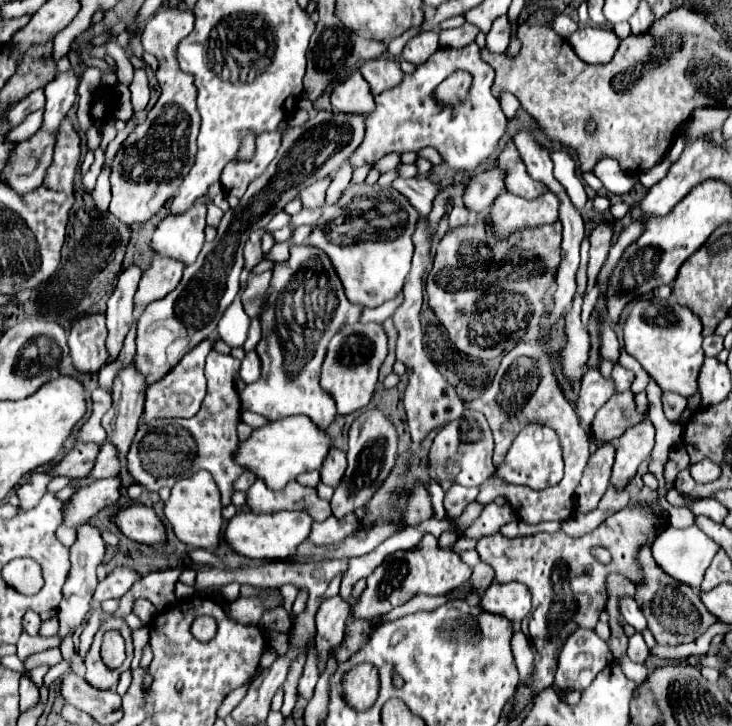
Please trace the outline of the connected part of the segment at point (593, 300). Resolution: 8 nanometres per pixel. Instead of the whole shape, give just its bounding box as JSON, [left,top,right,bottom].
[581,285,600,328]

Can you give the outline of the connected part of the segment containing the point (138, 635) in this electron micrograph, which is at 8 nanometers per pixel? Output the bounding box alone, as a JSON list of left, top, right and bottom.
[131,626,149,670]

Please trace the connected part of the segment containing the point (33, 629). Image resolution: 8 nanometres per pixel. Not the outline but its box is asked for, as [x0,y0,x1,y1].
[23,612,41,636]

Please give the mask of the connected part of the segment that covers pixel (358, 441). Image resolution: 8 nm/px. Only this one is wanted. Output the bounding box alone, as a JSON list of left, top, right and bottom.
[331,410,397,518]

